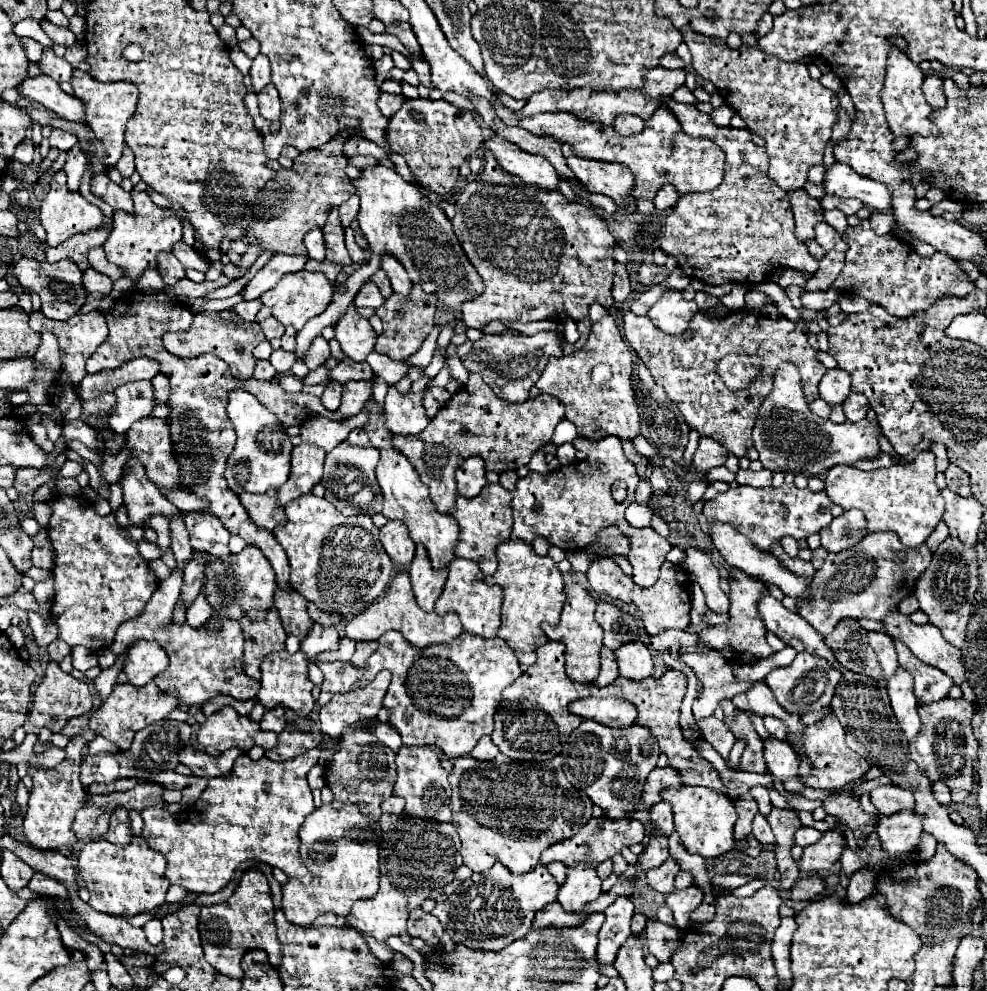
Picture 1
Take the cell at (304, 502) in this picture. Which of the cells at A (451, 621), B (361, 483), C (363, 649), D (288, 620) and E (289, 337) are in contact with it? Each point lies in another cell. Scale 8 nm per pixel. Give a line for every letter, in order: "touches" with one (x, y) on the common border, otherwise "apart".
A: touches (377, 599)
B: touches (344, 514)
C: apart
D: touches (300, 594)
E: apart

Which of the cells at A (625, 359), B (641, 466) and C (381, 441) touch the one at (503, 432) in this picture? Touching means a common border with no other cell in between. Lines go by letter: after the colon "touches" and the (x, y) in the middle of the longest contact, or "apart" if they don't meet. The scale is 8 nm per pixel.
A: touches (557, 400)
B: apart
C: touches (419, 476)

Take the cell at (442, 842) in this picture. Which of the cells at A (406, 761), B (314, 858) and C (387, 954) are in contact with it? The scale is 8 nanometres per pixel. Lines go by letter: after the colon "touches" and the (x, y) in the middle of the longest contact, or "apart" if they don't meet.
A: touches (426, 819)
B: touches (379, 871)
C: touches (372, 936)

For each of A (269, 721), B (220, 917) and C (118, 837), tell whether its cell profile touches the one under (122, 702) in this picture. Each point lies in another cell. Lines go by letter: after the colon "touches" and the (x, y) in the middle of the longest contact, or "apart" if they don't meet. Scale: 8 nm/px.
A: apart
B: apart
C: apart

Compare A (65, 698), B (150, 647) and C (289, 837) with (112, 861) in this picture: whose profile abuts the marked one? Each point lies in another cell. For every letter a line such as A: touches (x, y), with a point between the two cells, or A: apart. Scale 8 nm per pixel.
A: apart
B: apart
C: touches (161, 854)

